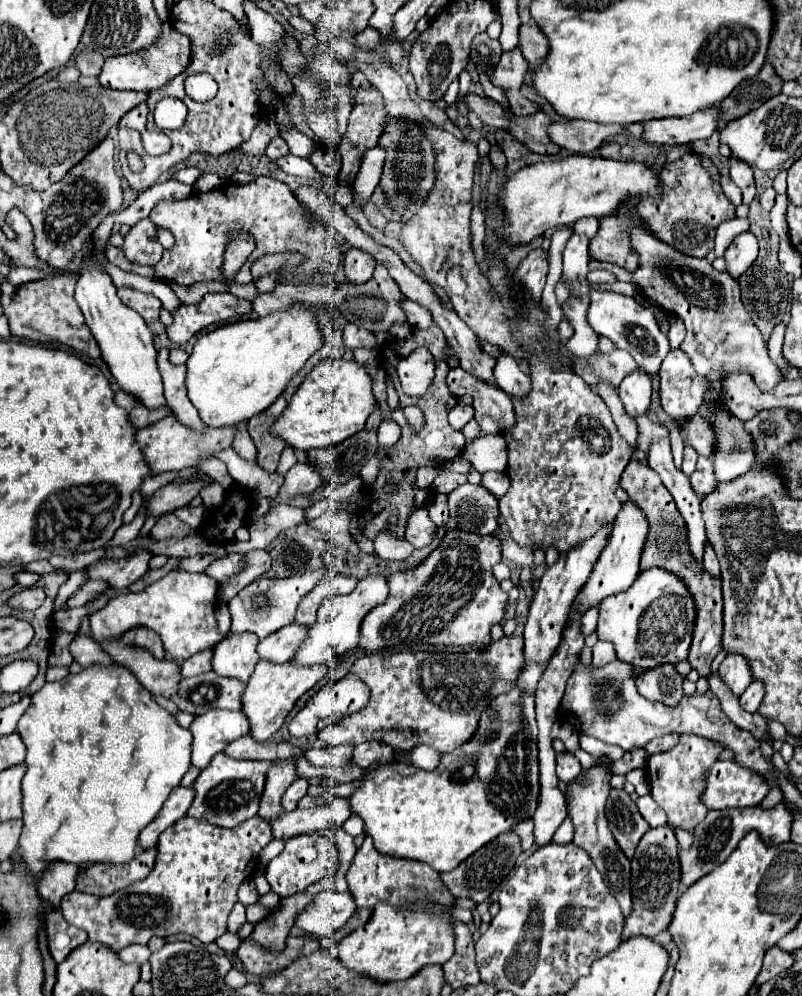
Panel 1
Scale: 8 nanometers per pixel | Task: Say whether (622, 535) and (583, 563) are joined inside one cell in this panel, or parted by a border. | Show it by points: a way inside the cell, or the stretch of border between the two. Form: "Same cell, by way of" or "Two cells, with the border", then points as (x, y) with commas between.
Two cells, with the border (572, 610), (574, 599), (581, 591), (581, 588), (587, 583), (601, 552), (605, 549), (605, 546), (608, 546), (614, 530), (614, 523)

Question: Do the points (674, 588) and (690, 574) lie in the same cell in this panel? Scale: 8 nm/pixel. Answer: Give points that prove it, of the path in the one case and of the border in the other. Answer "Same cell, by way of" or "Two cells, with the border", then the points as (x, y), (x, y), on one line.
Two cells, with the border (657, 567), (672, 571), (673, 574), (681, 578), (685, 586), (688, 586), (688, 589), (691, 591), (696, 606)

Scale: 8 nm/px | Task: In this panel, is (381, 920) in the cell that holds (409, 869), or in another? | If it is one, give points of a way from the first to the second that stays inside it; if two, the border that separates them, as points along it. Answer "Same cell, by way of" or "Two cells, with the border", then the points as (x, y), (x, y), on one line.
Two cells, with the border (373, 909), (379, 902), (388, 902), (393, 906), (408, 909), (423, 909), (427, 904), (432, 903), (454, 907)

